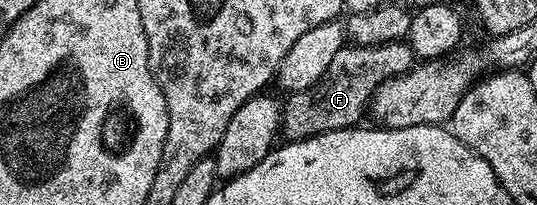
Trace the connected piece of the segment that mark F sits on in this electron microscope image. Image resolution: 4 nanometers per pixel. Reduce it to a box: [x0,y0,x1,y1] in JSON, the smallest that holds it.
[282,41,414,140]

